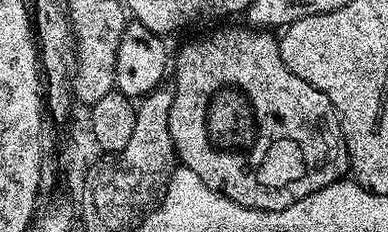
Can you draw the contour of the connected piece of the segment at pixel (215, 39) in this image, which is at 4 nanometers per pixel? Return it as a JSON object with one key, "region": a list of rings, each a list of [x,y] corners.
{"region":[[[244,27],[245,29],[217,29],[210,37],[205,37],[202,41],[193,41],[190,45],[185,45],[175,53],[175,68],[171,73],[171,88],[173,91],[173,102],[169,112],[169,130],[174,147],[177,148],[177,161],[184,168],[195,171],[199,179],[207,187],[211,187],[216,193],[222,193],[227,199],[239,203],[248,209],[262,209],[263,211],[279,211],[291,207],[291,203],[299,203],[307,195],[327,187],[331,183],[342,180],[350,172],[349,152],[345,146],[345,136],[341,130],[341,120],[337,117],[335,107],[323,91],[311,87],[299,75],[295,75],[283,63],[281,46],[276,36],[272,37],[272,32],[262,31],[257,27]]]}

